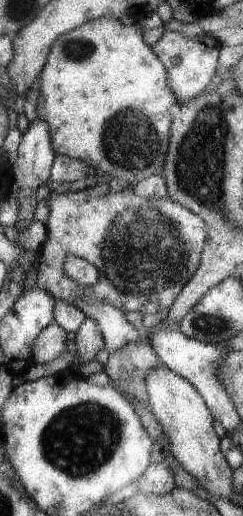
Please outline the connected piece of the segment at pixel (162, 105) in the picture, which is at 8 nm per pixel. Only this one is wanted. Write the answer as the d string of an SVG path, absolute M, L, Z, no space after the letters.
M102 16L100 18L94 18L92 20L86 21L84 24L73 28L72 30L68 30L63 32L61 35L56 36L54 40L52 40L52 44L50 44L50 48L47 51L47 56L42 68L38 74L37 82L39 84L38 88L38 96L35 106L35 113L37 117L40 118L42 122L46 122L46 128L48 128L48 134L50 134L48 140L50 140L50 148L55 152L56 155L64 155L68 156L68 158L80 160L80 162L84 162L86 166L88 166L88 170L90 170L91 175L100 176L101 174L108 174L108 176L113 176L114 178L122 178L122 180L126 180L128 182L128 186L133 187L135 183L139 180L146 178L146 176L150 176L150 174L154 174L156 170L160 170L162 168L162 164L164 164L164 154L166 151L166 146L168 146L168 132L170 132L170 118L168 117L168 110L170 110L170 106L174 106L176 104L176 96L170 92L170 88L166 86L166 71L164 70L164 66L160 64L160 60L154 56L152 50L150 50L149 46L146 46L144 42L142 42L142 36L140 36L140 27L135 22L129 22L124 24L123 20L113 19L108 16Z

